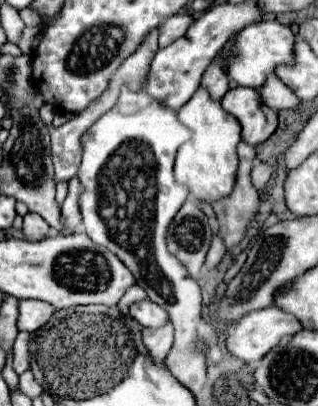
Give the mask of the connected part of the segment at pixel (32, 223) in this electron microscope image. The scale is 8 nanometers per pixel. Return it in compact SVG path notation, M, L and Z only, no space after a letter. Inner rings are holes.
M27 212L23 216L23 234L27 240L43 240L51 234L51 228L39 214Z

